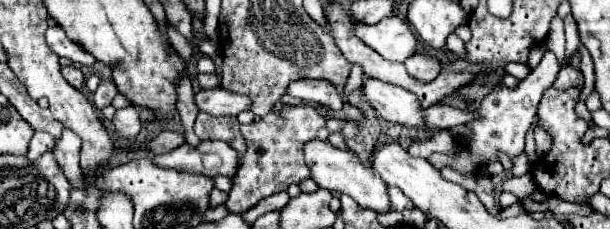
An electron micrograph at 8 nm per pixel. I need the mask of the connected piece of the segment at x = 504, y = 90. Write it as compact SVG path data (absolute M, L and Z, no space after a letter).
M546 51L544 57L542 57L542 63L536 69L532 69L532 73L526 79L522 79L514 89L508 89L506 85L498 85L478 107L478 113L482 115L482 119L474 121L474 123L468 123L468 127L474 133L472 143L458 145L458 151L452 157L442 155L442 153L430 155L428 157L430 165L434 165L434 167L452 167L452 169L456 169L456 171L460 171L464 175L472 175L474 171L480 169L482 159L496 159L498 149L502 153L506 153L508 157L520 155L524 151L526 131L534 123L536 107L538 107L544 91L554 85L560 69L562 67L558 63L558 57L552 51Z

